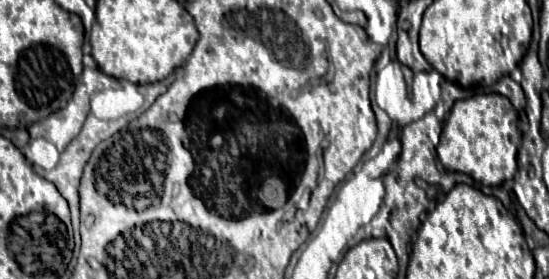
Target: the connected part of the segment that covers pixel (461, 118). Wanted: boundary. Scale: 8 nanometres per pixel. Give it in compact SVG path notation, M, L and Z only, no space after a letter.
M499 93L473 95L455 101L441 133L437 157L447 171L459 171L471 175L481 185L497 187L507 179L513 179L517 171L517 149L521 133L517 127L517 113L511 101Z

